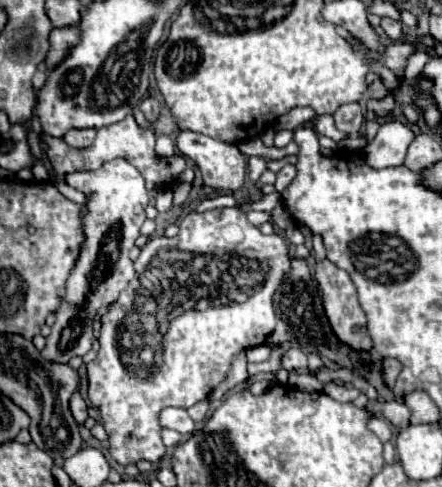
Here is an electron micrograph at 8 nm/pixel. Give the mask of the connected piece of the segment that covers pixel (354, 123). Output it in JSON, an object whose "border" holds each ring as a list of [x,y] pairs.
{"border":[[[351,102],[345,106],[339,106],[333,114],[335,118],[335,126],[337,130],[345,132],[345,134],[357,134],[361,124],[363,124],[363,110],[359,102]]]}

